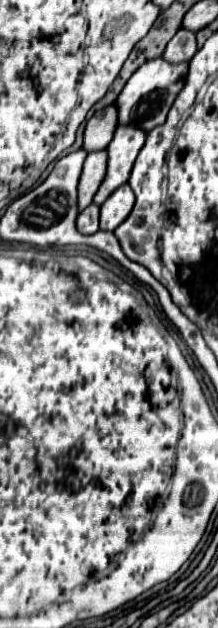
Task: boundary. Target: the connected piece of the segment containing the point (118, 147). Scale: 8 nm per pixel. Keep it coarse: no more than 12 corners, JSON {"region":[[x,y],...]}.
{"region":[[117,128],[107,146],[107,172],[93,198],[101,206],[129,180],[145,132]]}

